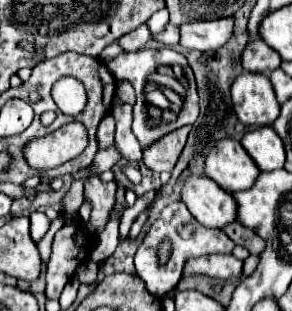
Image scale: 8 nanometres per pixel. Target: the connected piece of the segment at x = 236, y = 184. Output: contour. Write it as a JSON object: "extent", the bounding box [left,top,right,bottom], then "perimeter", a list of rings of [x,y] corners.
{"extent":[204,139,260,191],"perimeter":[[[222,139],[208,153],[204,161],[204,173],[214,179],[224,191],[242,191],[260,175],[260,169],[236,139]]]}

